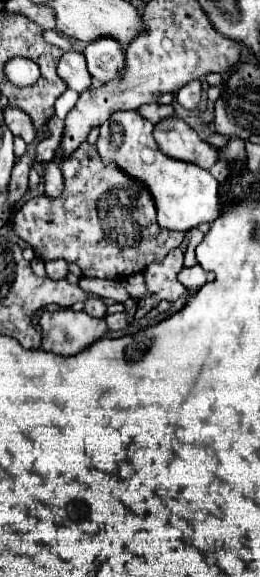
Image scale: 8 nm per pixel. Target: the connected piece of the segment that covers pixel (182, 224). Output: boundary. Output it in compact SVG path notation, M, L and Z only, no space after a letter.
M135 110L113 114L101 126L101 134L95 146L105 164L115 164L121 172L147 186L155 202L157 222L161 228L187 232L201 222L213 222L219 218L219 182L211 176L209 170L165 156L153 138L153 124L141 118Z

